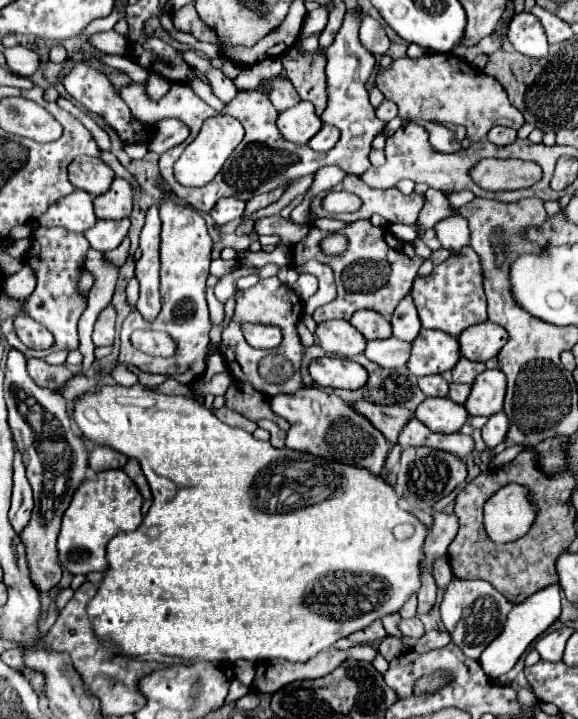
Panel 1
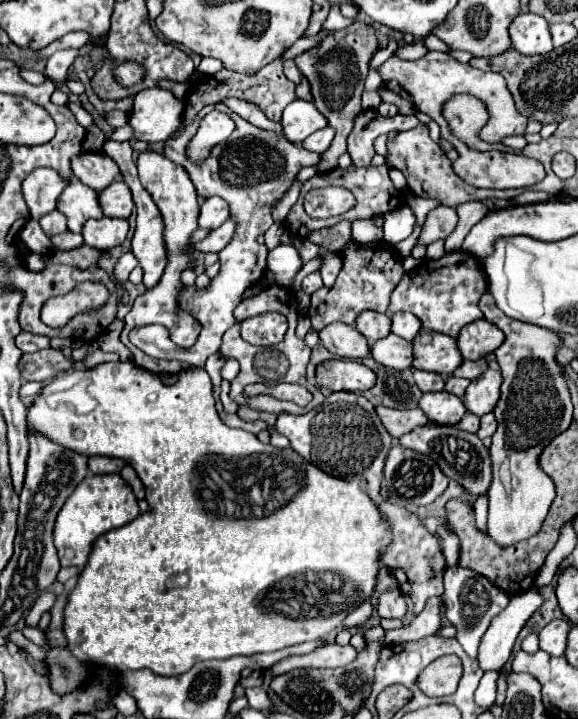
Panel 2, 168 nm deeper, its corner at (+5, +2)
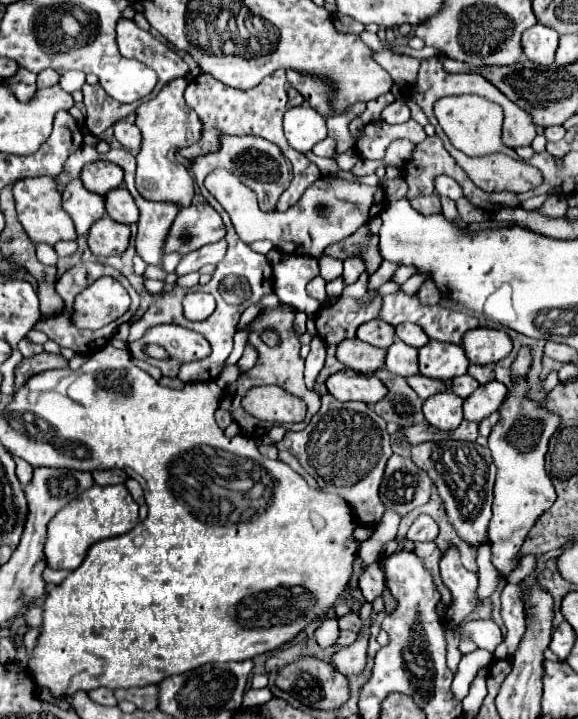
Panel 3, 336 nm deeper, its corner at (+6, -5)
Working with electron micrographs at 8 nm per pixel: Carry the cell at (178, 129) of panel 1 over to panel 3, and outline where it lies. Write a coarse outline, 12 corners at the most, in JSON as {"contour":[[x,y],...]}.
{"contour":[[128,120],[114,124],[114,136],[128,150],[140,148],[140,130]]}

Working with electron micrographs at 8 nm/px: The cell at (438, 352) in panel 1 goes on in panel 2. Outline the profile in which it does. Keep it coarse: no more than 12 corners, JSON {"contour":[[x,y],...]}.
{"contour":[[421,329],[415,369],[449,375],[463,363],[453,337]]}

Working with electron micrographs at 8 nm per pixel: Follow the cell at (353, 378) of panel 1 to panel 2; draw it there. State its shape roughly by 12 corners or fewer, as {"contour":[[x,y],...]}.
{"contour":[[333,359],[317,367],[329,391],[367,391],[375,373],[357,361]]}

